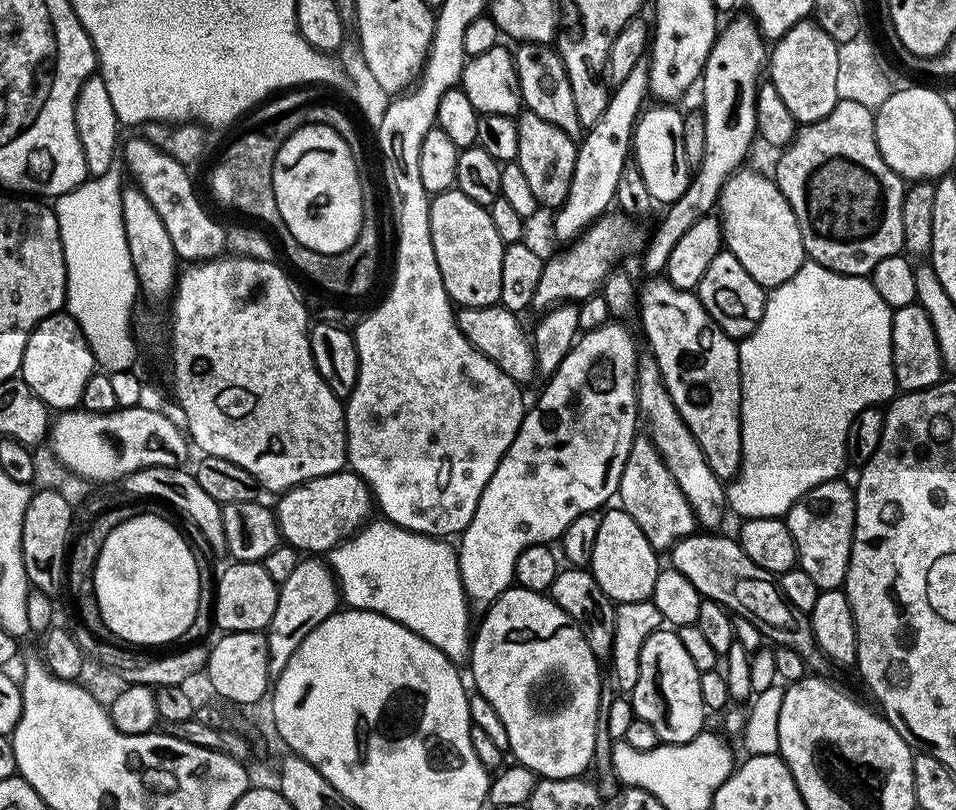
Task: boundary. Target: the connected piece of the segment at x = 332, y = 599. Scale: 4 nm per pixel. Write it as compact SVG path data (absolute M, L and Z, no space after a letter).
M302 558L298 562L298 567L291 572L290 578L286 578L286 582L279 585L279 589L278 606L274 606L274 618L270 618L266 629L270 677L272 678L280 676L282 670L286 670L286 662L290 662L294 650L298 650L298 646L302 646L302 638L306 638L306 634L310 634L310 630L314 630L314 626L326 622L326 618L333 616L342 604L340 589L335 576L332 575L332 569L320 558Z

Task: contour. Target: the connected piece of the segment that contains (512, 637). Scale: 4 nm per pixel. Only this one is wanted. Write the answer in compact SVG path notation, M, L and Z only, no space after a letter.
M513 586L505 590L494 603L488 605L483 616L484 621L481 622L480 629L478 627L475 629L470 649L472 680L476 683L475 691L482 698L486 698L486 702L490 702L490 706L494 706L498 718L502 718L502 723L506 725L507 751L509 753L513 752L517 756L515 759L521 765L534 772L537 777L545 780L571 780L583 777L587 773L584 771L587 770L588 766L590 768L593 763L595 754L595 722L598 719L599 694L602 689L602 682L600 682L600 668L596 665L599 664L598 657L590 650L582 630L552 601L551 595L526 590L519 586Z

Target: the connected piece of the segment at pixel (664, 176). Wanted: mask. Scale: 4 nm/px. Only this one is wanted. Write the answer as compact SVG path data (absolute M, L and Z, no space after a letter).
M676 106L645 107L636 119L636 129L632 135L631 155L642 174L642 182L646 182L646 190L650 190L653 201L657 205L667 206L682 198L688 189L690 169L686 162L686 150L682 147L682 126L685 113L679 112Z

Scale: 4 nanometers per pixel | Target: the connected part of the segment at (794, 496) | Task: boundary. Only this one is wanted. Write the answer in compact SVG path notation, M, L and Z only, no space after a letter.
M806 262L786 282L771 289L764 301L764 313L753 332L739 341L740 350L740 433L742 434L742 458L740 471L727 485L728 508L736 511L740 518L753 520L763 516L787 517L788 511L801 500L814 486L827 480L835 480L846 465L846 442L850 422L862 410L884 406L897 395L896 379L894 378L894 362L892 361L892 314L878 290L874 290L871 279L867 276L847 276L841 272L830 270L821 264Z

